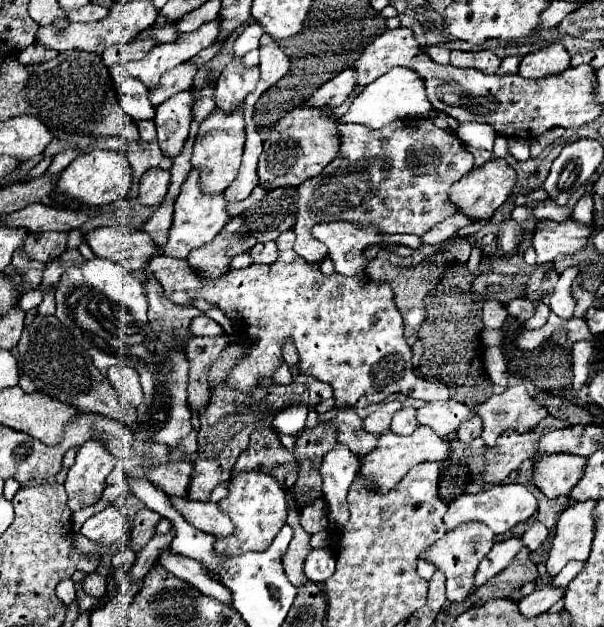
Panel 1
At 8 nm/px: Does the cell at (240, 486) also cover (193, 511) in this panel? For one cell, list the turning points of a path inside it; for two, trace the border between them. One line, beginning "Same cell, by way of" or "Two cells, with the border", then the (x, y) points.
Two cells, with the border (216, 538), (226, 539), (228, 536), (234, 535), (236, 531), (235, 524), (232, 522), (229, 514), (226, 514), (226, 511), (223, 511), (218, 504)

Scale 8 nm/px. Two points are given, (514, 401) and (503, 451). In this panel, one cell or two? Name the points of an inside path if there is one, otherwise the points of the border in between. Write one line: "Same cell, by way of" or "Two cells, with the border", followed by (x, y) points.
Two cells, with the border (487, 447), (496, 446), (497, 439), (505, 435), (507, 431), (514, 431), (519, 435), (533, 431), (549, 415)

